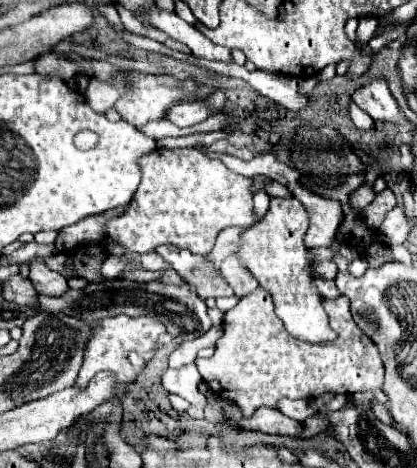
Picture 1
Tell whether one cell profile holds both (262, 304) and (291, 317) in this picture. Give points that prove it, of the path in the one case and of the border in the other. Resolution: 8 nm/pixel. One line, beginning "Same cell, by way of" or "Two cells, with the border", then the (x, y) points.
Two cells, with the border (259, 286), (266, 289), (272, 296), (276, 313), (291, 336), (313, 344), (321, 344)

